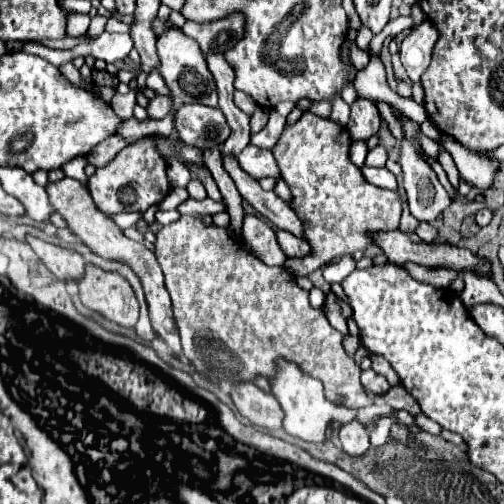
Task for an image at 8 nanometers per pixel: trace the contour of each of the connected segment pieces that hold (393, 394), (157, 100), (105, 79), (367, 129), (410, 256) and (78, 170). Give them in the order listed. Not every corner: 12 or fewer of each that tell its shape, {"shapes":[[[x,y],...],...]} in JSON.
{"shapes":[[[403,384],[385,394],[385,404],[395,410],[407,410],[413,416],[421,412]],[[155,96],[147,104],[149,118],[163,118],[171,110],[167,96]],[[93,70],[97,86],[117,86],[117,78],[107,70]],[[357,98],[345,126],[351,140],[377,134],[381,116],[371,100]],[[401,230],[373,234],[389,262],[473,268],[489,262],[451,244],[427,244]],[[75,158],[63,166],[65,176],[87,186],[87,158]]]}

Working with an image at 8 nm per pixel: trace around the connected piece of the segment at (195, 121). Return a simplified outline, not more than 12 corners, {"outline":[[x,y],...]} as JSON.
{"outline":[[181,104],[175,130],[183,144],[219,148],[231,132],[219,108]]}

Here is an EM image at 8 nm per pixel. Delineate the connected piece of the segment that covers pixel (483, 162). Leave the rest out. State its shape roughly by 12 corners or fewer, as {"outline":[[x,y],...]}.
{"outline":[[449,136],[451,154],[461,180],[479,190],[493,186],[499,160],[477,154]]}

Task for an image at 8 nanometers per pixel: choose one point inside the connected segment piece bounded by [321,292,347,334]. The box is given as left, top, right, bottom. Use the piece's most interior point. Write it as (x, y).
(332, 310)

